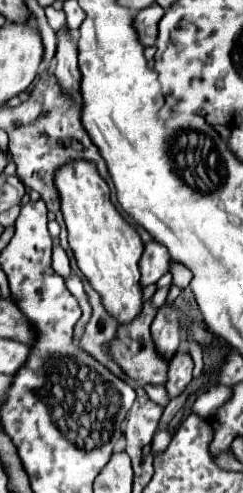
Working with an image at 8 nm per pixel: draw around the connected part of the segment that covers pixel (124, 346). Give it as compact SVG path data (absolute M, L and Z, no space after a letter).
M151 299L145 301L143 305L143 313L141 317L137 317L133 323L129 325L121 325L117 331L117 337L111 341L109 351L111 357L115 359L115 363L121 365L121 369L133 377L139 383L149 383L149 385L165 385L167 383L167 371L169 371L169 361L155 349L153 337L149 333L149 325L153 321L153 315L157 313L157 307L153 305Z

